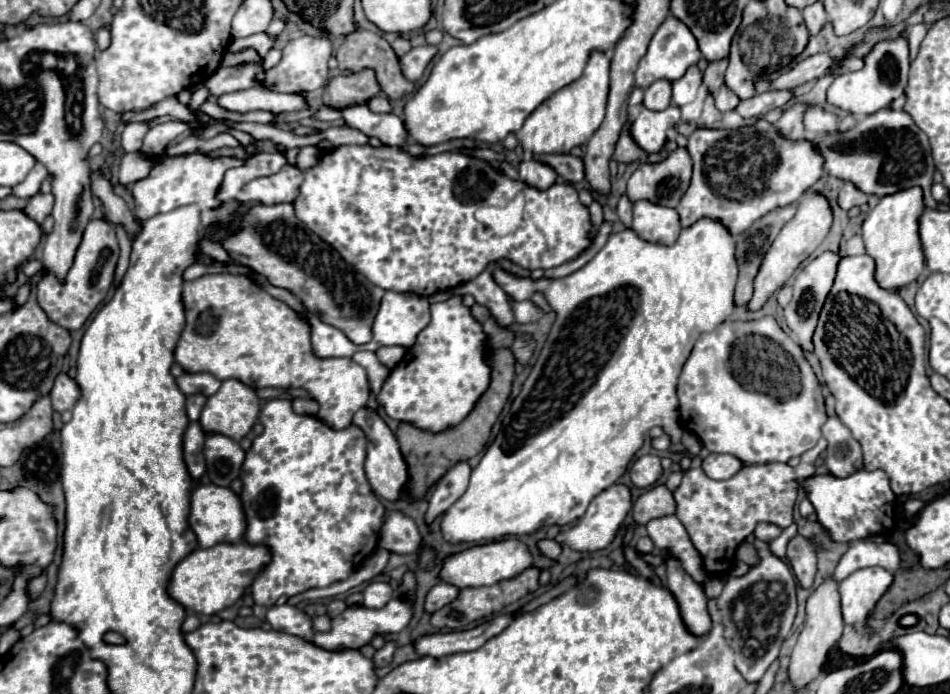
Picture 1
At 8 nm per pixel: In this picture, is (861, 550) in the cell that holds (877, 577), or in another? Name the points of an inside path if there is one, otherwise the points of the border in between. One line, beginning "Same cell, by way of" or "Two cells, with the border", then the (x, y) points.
Two cells, with the border (839, 582), (846, 579), (854, 571), (868, 567), (883, 567), (886, 571), (893, 574)

